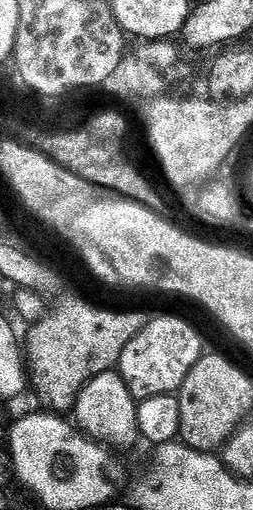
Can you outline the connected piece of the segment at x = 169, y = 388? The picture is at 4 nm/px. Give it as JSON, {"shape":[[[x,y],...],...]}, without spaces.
{"shape":[[[157,318],[146,321],[145,327],[139,331],[123,348],[119,373],[127,384],[131,396],[138,402],[151,396],[177,394],[187,380],[191,368],[203,357],[201,350],[201,334],[189,322],[181,318]]]}

